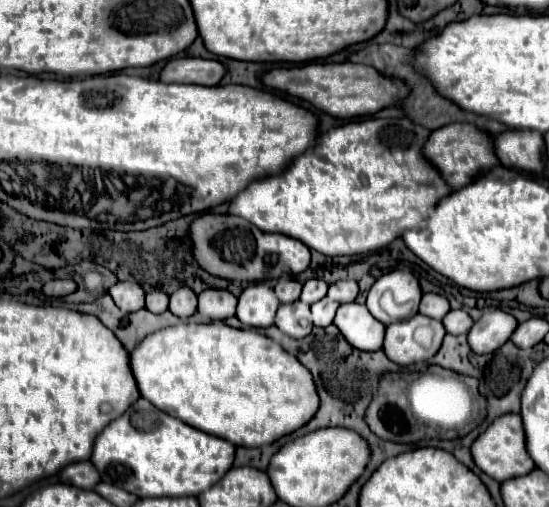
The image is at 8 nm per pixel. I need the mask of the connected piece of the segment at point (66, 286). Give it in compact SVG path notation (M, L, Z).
M52 279L52 281L44 283L42 291L50 297L64 297L64 295L76 291L76 281L74 279Z

